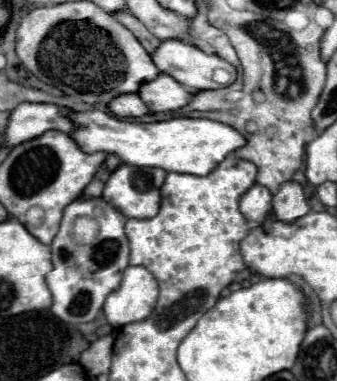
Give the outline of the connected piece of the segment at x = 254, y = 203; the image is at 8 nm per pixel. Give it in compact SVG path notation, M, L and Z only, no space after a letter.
M252 185L240 197L240 213L250 223L262 223L266 217L272 215L272 193L262 185Z

